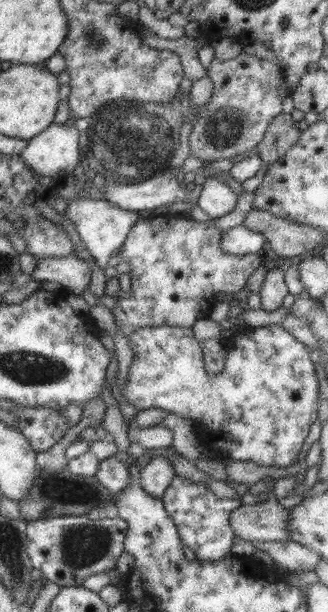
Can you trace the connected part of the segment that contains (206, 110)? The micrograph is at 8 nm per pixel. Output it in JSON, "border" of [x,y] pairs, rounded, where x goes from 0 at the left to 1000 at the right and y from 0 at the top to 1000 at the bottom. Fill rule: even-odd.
{"border":[[[735,83],[692,100],[652,93],[628,126],[643,132],[646,157],[613,173],[576,219],[576,253],[646,265],[710,258],[780,240],[823,203],[826,193],[857,185],[851,139],[863,114],[832,101]]]}

